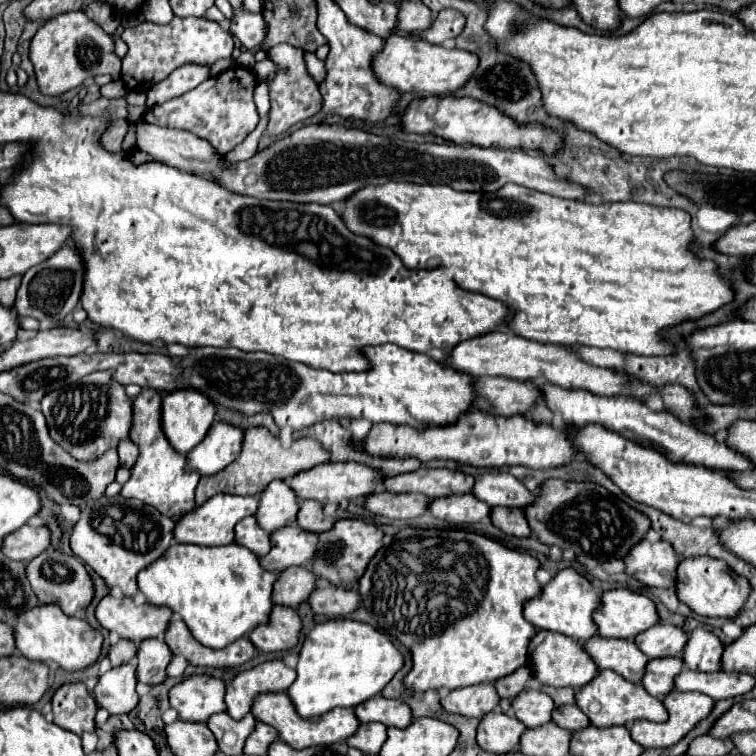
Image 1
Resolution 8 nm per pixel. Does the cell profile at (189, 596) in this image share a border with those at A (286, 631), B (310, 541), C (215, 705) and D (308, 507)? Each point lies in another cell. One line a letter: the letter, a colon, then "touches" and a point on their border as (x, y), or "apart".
A: touches (263, 623)
B: touches (264, 567)
C: apart
D: apart

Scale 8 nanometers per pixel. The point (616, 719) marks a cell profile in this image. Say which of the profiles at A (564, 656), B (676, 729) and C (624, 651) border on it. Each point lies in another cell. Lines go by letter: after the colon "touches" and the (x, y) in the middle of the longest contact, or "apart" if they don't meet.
A: touches (590, 680)
B: touches (653, 721)
C: touches (621, 675)

